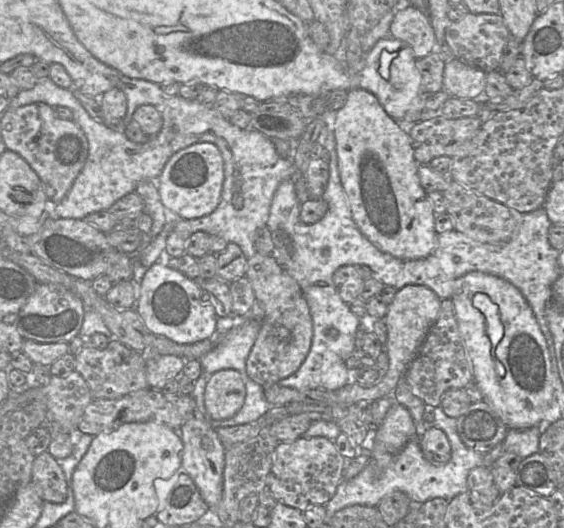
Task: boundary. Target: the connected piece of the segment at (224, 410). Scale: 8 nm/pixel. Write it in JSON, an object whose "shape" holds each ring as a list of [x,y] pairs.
{"shape":[[[223,369],[210,375],[204,393],[208,418],[226,420],[242,408],[246,397],[245,383],[234,369]]]}

